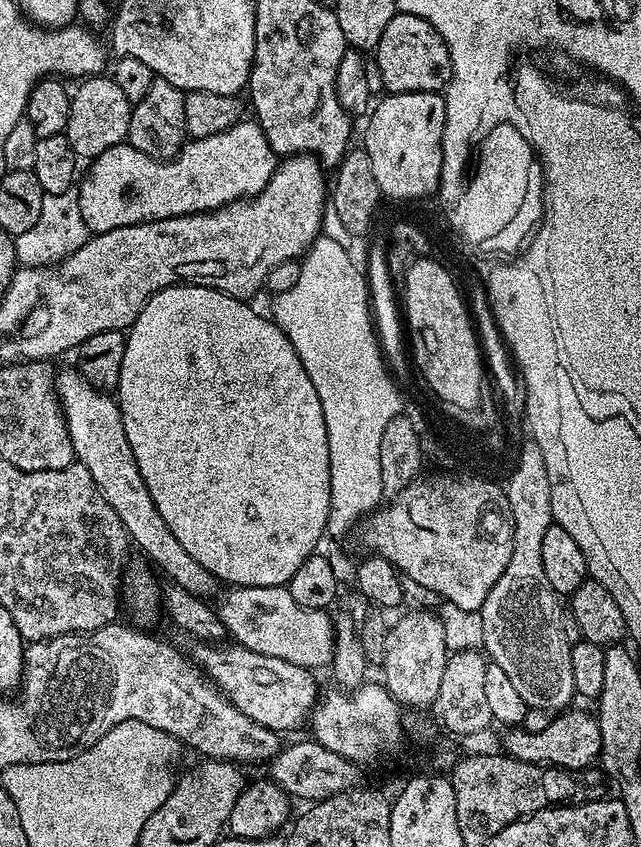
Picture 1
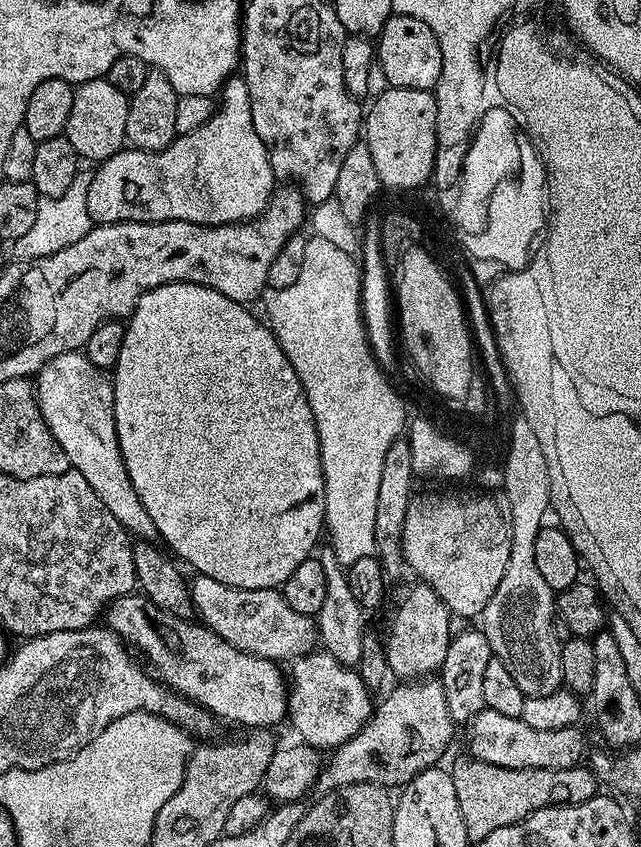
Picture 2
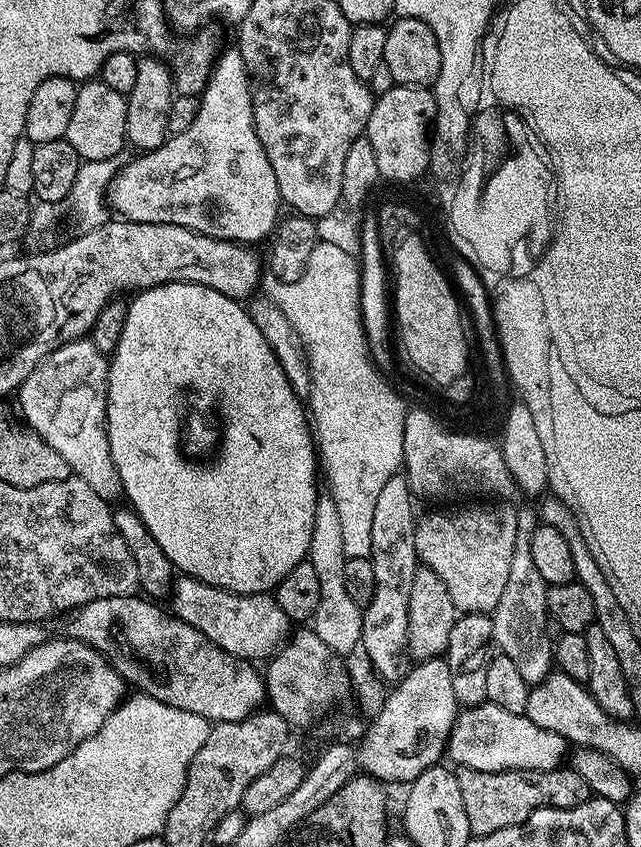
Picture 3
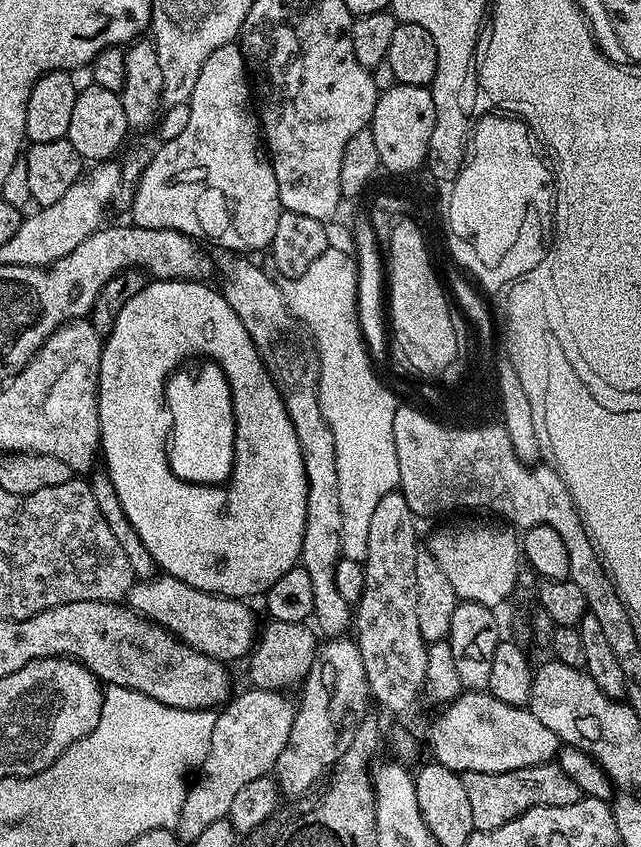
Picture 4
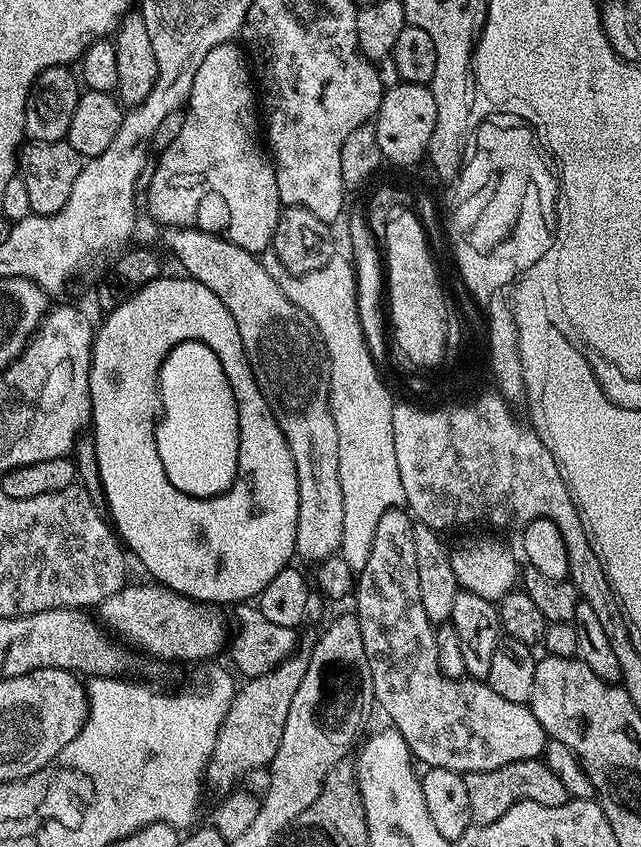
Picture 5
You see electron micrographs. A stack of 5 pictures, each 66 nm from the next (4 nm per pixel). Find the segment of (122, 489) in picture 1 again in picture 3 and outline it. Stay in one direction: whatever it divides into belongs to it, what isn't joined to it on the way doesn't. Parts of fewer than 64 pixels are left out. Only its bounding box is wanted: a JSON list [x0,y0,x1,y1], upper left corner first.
[14,338,122,502]

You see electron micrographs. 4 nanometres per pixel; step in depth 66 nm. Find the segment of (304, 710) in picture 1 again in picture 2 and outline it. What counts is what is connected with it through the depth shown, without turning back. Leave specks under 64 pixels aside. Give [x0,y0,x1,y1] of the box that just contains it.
[106,594,289,730]

